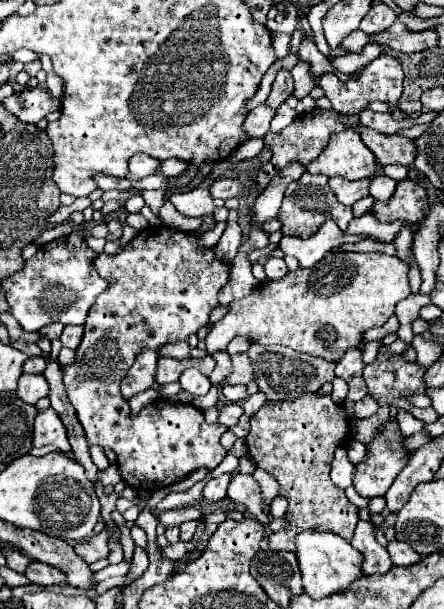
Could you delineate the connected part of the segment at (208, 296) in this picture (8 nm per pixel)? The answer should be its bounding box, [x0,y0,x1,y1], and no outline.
[64,226,230,492]

